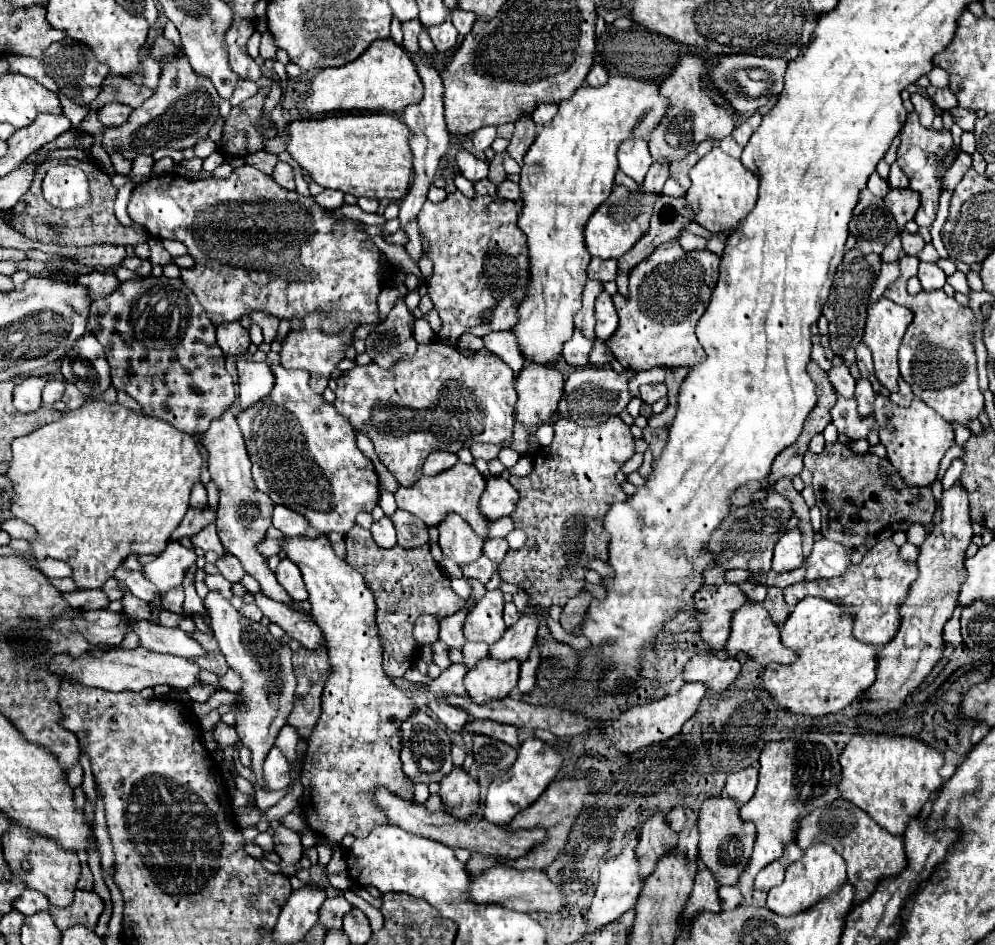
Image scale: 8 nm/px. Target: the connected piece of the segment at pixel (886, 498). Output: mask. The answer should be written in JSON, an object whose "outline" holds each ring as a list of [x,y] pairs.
{"outline":[[[834,442],[826,444],[820,454],[808,450],[804,456],[804,468],[814,476],[812,490],[822,512],[820,532],[826,538],[830,538],[830,530],[878,532],[882,536],[892,536],[894,532],[906,532],[912,524],[928,526],[934,516],[936,502],[932,490],[908,488],[886,458],[878,458],[870,452],[856,454],[846,444]]]}

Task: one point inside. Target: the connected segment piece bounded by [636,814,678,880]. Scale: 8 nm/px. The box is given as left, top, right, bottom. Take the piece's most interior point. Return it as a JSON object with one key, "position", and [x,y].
{"position":[657,839]}

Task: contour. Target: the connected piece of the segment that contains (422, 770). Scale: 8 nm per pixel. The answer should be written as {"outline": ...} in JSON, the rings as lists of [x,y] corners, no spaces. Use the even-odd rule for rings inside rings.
{"outline":[[[420,712],[414,714],[412,718],[408,718],[404,724],[402,724],[402,766],[404,766],[404,772],[406,776],[412,780],[412,782],[424,782],[424,784],[430,784],[430,782],[440,782],[442,776],[450,774],[452,772],[452,758],[450,758],[450,748],[452,748],[452,742],[446,734],[446,730],[442,728],[442,724],[434,722],[428,714]]]}

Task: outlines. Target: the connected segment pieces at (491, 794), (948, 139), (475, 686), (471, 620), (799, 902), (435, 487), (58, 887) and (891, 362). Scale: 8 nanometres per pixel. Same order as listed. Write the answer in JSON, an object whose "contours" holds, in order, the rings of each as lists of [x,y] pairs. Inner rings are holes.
{"contours":[[[[538,738],[524,740],[522,746],[520,746],[520,752],[518,752],[518,758],[510,766],[510,770],[506,770],[504,774],[496,776],[490,782],[486,804],[484,804],[486,806],[484,808],[484,818],[488,822],[498,824],[498,826],[510,824],[512,818],[518,812],[528,808],[548,788],[548,784],[554,782],[560,766],[562,766],[562,756],[560,756],[560,752],[552,744],[546,744],[546,742],[538,740]]],[[[914,112],[908,114],[908,120],[902,128],[900,134],[900,146],[898,146],[898,164],[902,168],[902,172],[908,176],[910,180],[910,190],[916,190],[920,194],[920,208],[914,216],[918,226],[930,226],[936,218],[936,210],[938,210],[938,198],[942,192],[942,184],[936,180],[936,172],[942,168],[942,160],[944,156],[950,152],[952,148],[952,134],[942,130],[936,132],[932,128],[924,128],[918,122],[918,116]]],[[[482,658],[464,678],[466,692],[476,704],[506,698],[518,682],[518,672],[520,664],[516,660],[500,662],[494,658]]],[[[500,590],[486,592],[484,598],[466,616],[466,622],[462,626],[466,640],[486,644],[498,642],[502,638],[502,632],[506,630],[506,624],[502,620],[502,608],[504,608],[502,592]]],[[[814,844],[806,850],[802,860],[788,866],[784,882],[778,888],[768,890],[766,906],[776,914],[794,916],[830,898],[834,892],[838,892],[838,888],[842,888],[842,882],[846,882],[846,864],[842,862],[842,856],[838,856],[838,852],[834,852],[834,848],[828,844]]],[[[456,462],[454,468],[448,468],[446,472],[440,472],[438,476],[422,476],[412,488],[398,488],[396,492],[396,504],[398,508],[418,516],[428,526],[438,526],[448,512],[460,514],[482,538],[486,538],[490,522],[480,514],[478,500],[486,488],[486,480],[480,476],[478,468],[474,464]]],[[[10,824],[10,832],[4,836],[2,842],[10,872],[20,876],[26,888],[42,892],[48,898],[50,906],[64,908],[66,904],[72,904],[76,882],[80,878],[80,860],[74,852],[64,852],[56,842],[46,840],[44,836],[36,836],[18,824]]],[[[884,296],[876,304],[872,304],[868,308],[868,320],[866,320],[866,330],[864,330],[864,340],[862,342],[872,352],[876,378],[890,392],[898,390],[898,378],[900,378],[900,372],[898,372],[898,348],[900,348],[902,336],[904,336],[904,332],[906,332],[906,328],[910,324],[910,320],[912,320],[912,312],[908,308],[894,304],[892,300],[888,300]]]]}

